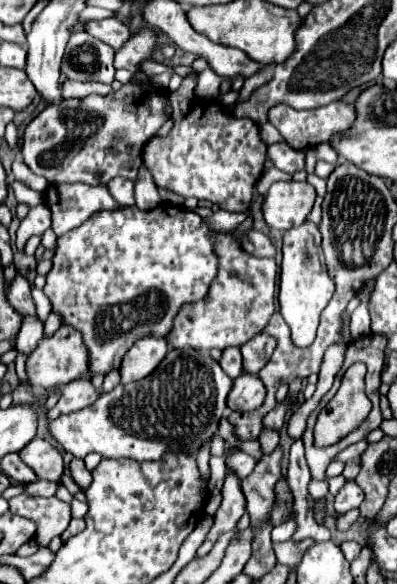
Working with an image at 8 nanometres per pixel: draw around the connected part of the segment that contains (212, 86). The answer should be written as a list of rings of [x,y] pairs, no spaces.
[[[204,70],[200,76],[198,76],[198,88],[196,88],[196,96],[200,96],[200,98],[216,98],[218,96],[218,88],[220,88],[220,84],[222,84],[222,80],[224,78],[220,78],[214,70]]]

